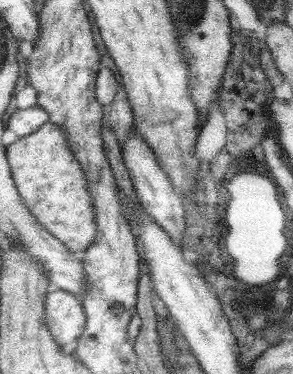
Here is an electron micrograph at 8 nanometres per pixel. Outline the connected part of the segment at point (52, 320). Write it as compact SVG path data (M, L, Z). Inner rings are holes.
M47 291L44 318L47 331L62 353L72 354L86 321L79 298L66 291Z

